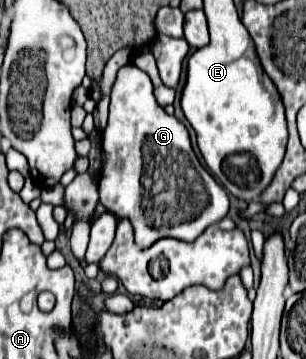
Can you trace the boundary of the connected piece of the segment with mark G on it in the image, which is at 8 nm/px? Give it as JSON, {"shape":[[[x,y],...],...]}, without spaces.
{"shape":[[[126,64],[118,70],[108,126],[102,132],[102,146],[104,168],[98,186],[100,202],[118,218],[132,222],[134,238],[140,248],[148,248],[154,240],[166,236],[194,242],[208,226],[228,214],[228,194],[198,162],[186,126],[176,116],[164,112],[154,98],[148,74],[134,64]]]}

